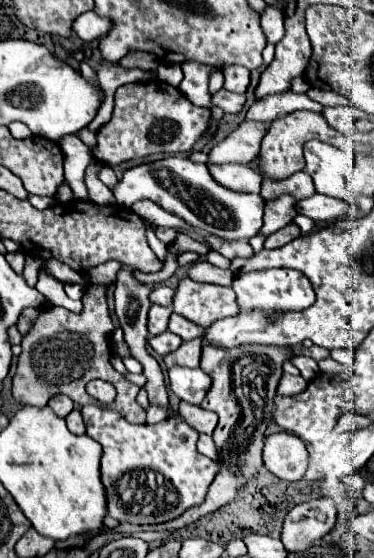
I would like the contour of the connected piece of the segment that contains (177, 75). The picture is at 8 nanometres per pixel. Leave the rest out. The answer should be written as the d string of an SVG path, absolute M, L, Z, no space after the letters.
M160 64L156 68L156 78L168 82L174 88L178 88L180 82L182 82L182 78L184 78L184 74L182 74L182 70L180 70L178 64Z

